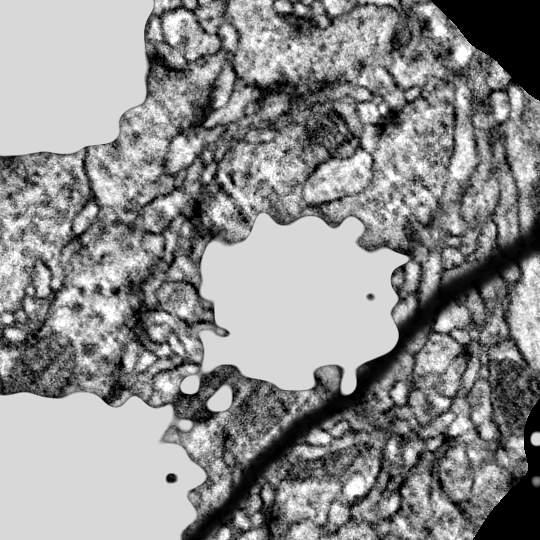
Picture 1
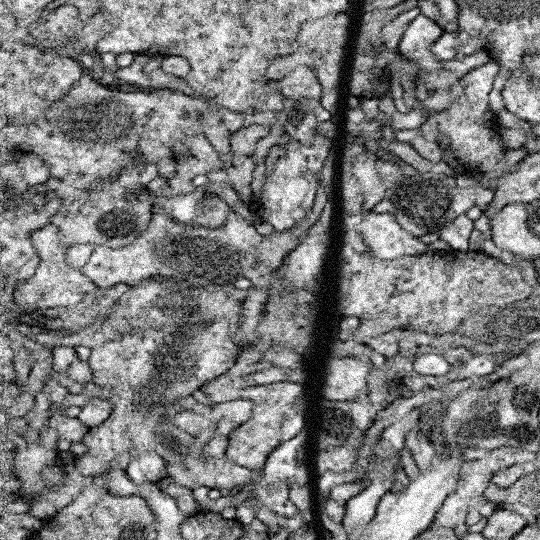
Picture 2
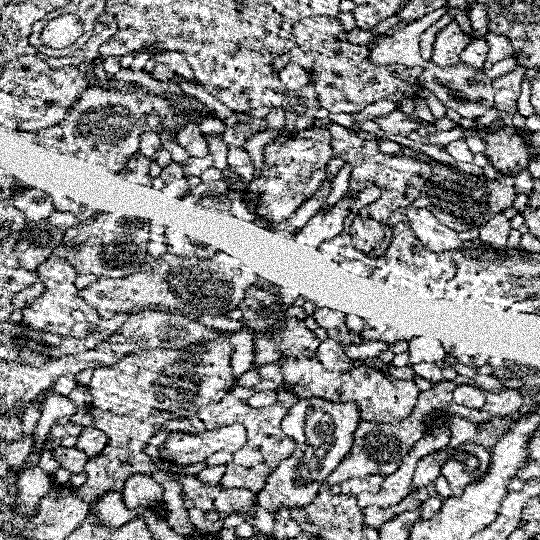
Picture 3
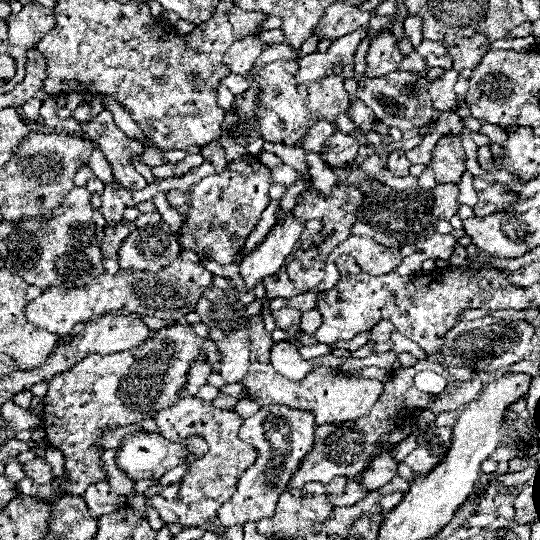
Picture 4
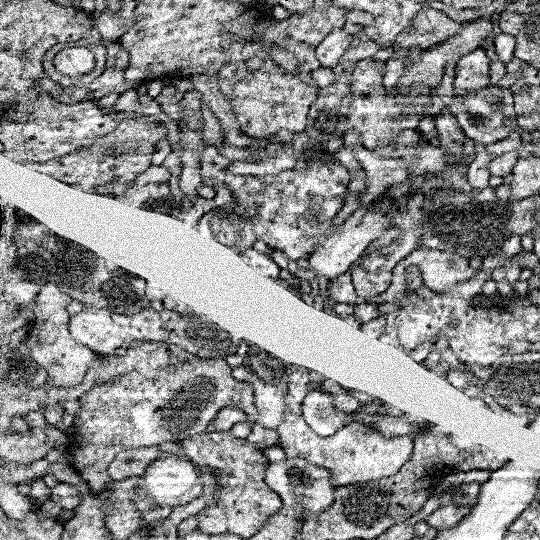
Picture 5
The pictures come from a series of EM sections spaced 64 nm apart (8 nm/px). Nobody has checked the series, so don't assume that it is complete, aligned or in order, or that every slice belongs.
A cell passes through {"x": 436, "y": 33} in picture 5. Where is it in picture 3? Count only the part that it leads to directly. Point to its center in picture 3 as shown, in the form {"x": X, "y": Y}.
{"x": 413, "y": 10}

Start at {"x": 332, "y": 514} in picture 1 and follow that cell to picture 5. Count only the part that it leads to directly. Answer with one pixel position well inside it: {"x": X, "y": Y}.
{"x": 123, "y": 517}

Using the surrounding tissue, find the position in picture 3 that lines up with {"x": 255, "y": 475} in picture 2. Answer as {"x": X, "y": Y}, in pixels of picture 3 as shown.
{"x": 253, "y": 496}

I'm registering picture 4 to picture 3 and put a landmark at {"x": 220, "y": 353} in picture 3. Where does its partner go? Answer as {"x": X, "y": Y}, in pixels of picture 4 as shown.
{"x": 178, "y": 356}

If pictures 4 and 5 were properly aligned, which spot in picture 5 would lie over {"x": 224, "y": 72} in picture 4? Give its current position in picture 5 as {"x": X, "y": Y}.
{"x": 315, "y": 63}

